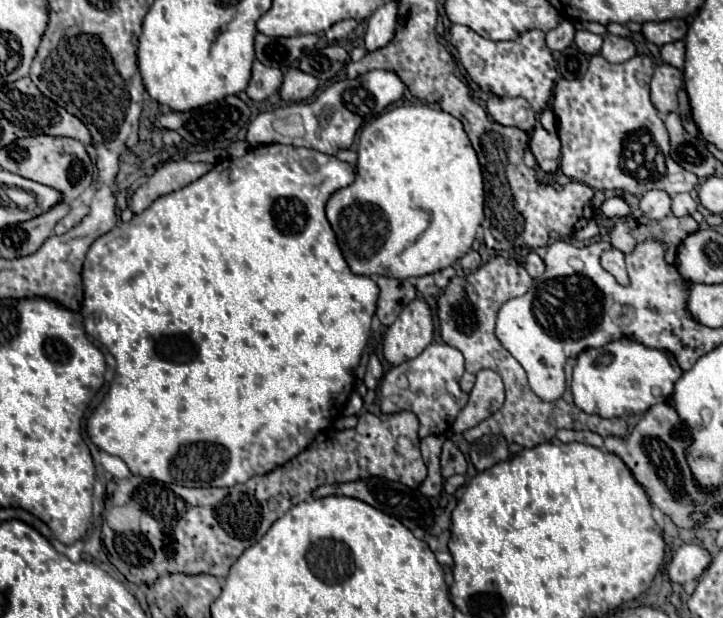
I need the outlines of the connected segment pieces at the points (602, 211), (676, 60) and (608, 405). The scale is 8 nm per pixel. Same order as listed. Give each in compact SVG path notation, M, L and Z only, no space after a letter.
M620 197L606 199L604 205L596 211L596 217L600 217L600 215L606 215L606 217L624 217L624 215L628 215L628 205Z
M674 41L674 43L664 45L662 51L660 51L660 55L662 55L662 59L668 65L672 65L676 69L684 67L684 43L682 41Z
M616 339L598 349L584 349L576 357L572 375L573 401L586 413L600 417L622 417L644 413L660 401L668 401L680 371L670 363L666 351L646 347L632 339Z

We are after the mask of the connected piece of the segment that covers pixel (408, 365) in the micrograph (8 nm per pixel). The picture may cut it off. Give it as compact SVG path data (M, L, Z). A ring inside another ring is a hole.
M430 343L418 357L404 361L398 367L392 367L382 383L382 413L398 413L398 411L412 411L420 421L418 437L424 439L428 435L442 435L448 427L448 413L460 413L462 407L468 403L468 393L464 393L458 385L460 377L464 375L464 357L458 349L444 345L444 343ZM400 377L406 377L408 385L400 385Z

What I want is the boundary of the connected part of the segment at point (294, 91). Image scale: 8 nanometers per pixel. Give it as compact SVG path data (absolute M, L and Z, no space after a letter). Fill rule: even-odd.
M290 69L284 75L280 97L284 101L294 101L296 103L296 101L304 101L304 99L312 97L316 89L318 89L316 77L312 77L308 73L300 73L300 69Z

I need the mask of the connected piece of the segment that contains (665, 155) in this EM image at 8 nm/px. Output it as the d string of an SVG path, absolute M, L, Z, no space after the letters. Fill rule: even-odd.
M594 55L582 79L556 81L552 93L552 109L558 119L558 137L562 141L560 171L568 179L600 191L622 191L624 195L642 195L650 189L660 189L668 195L676 195L692 191L698 185L698 177L684 171L670 157L668 131L650 101L652 69L654 65L646 55L636 55L624 65L610 65L602 55Z

